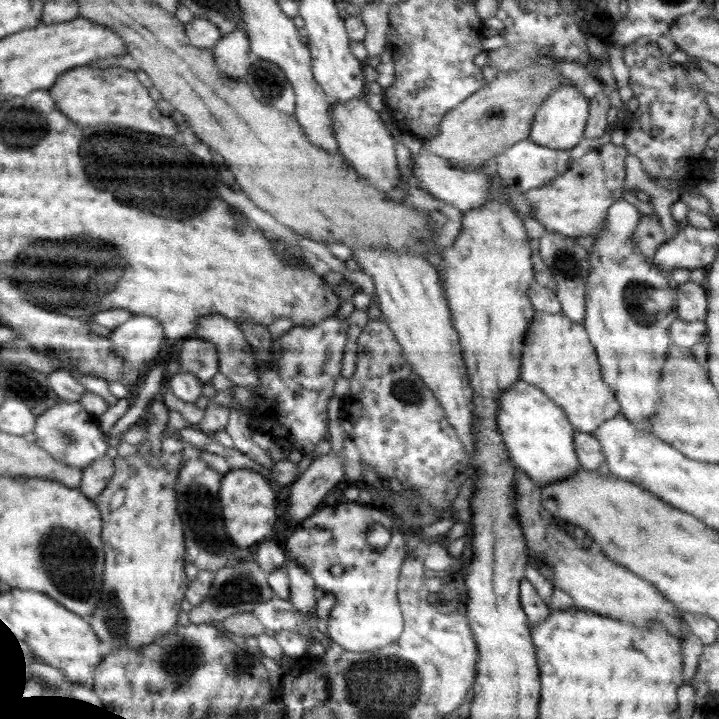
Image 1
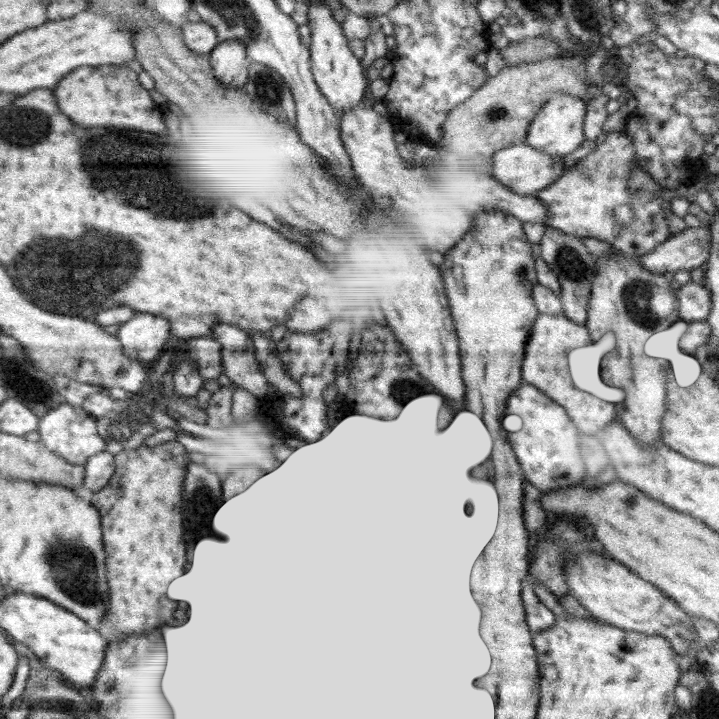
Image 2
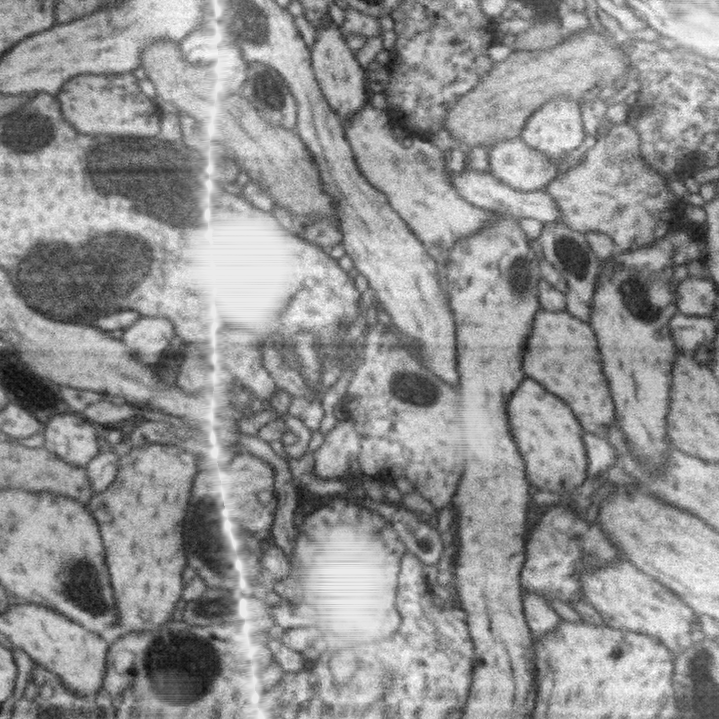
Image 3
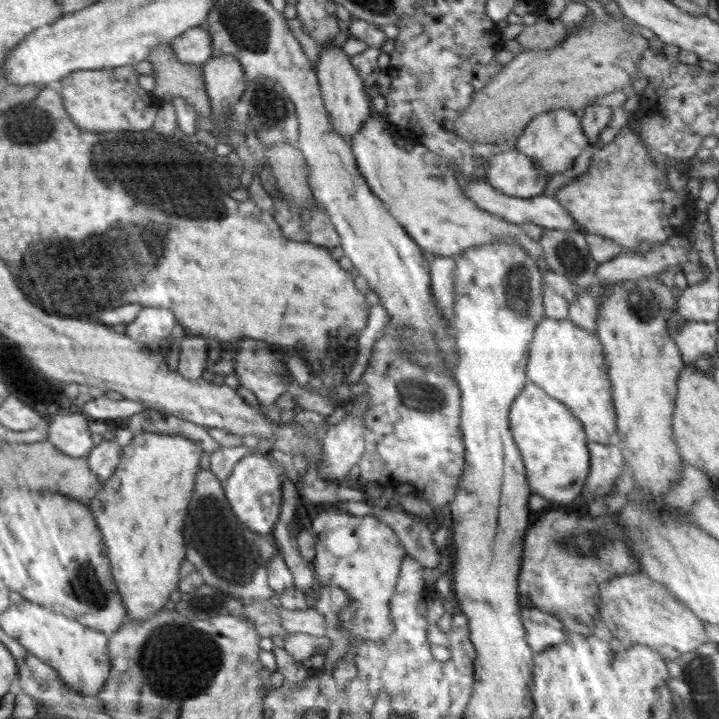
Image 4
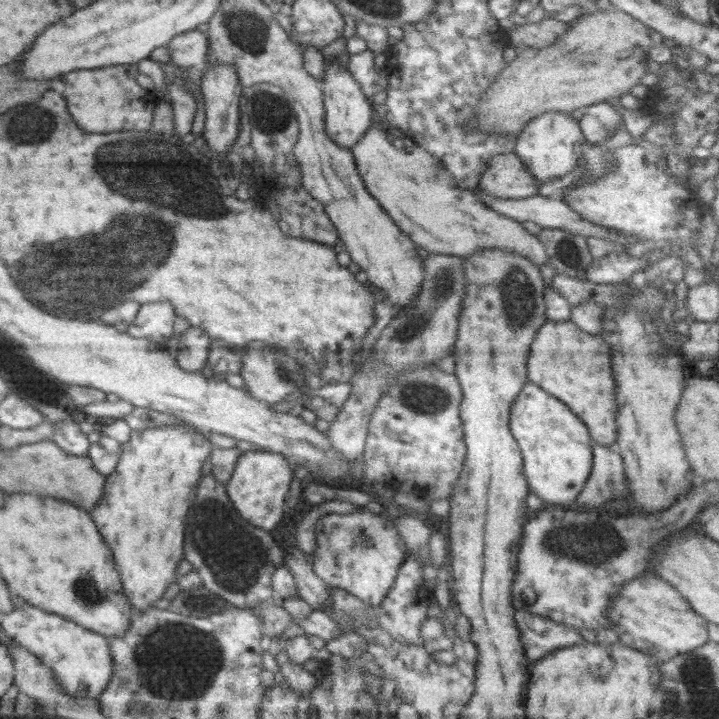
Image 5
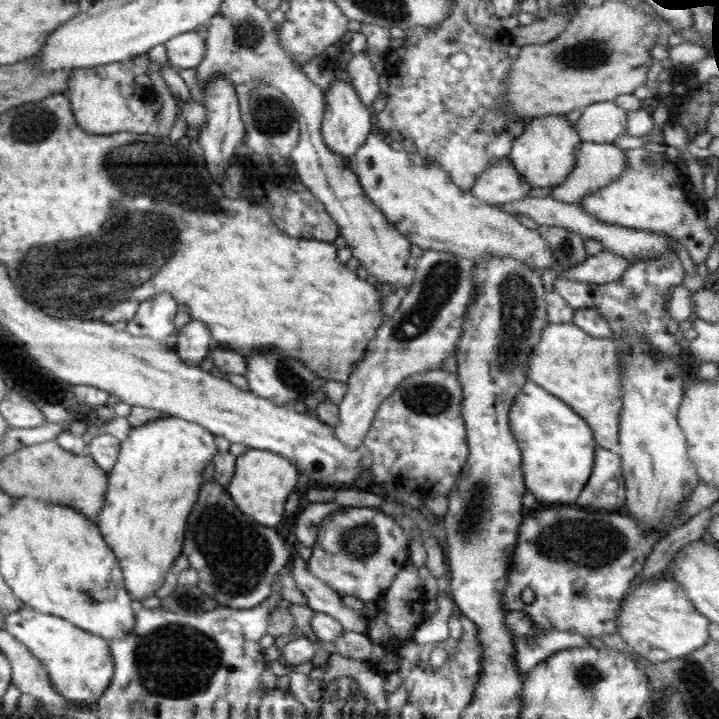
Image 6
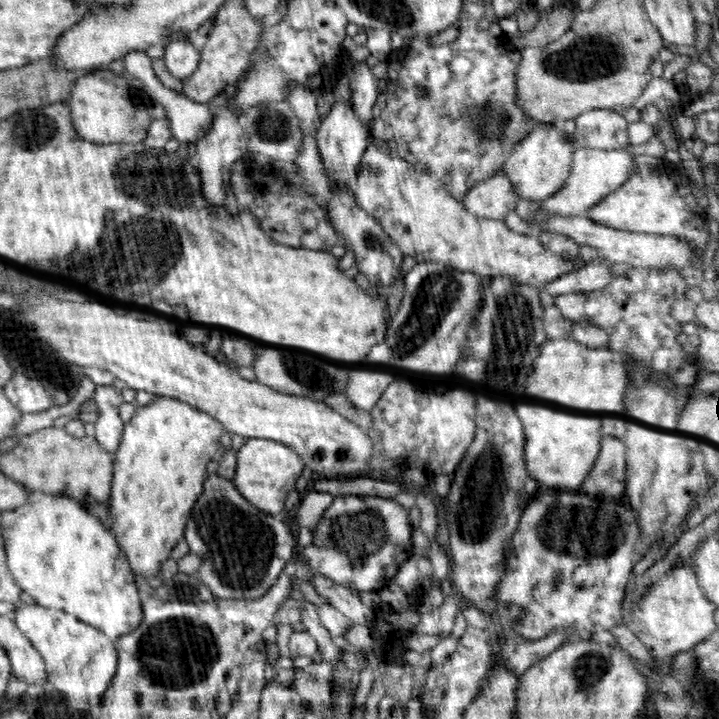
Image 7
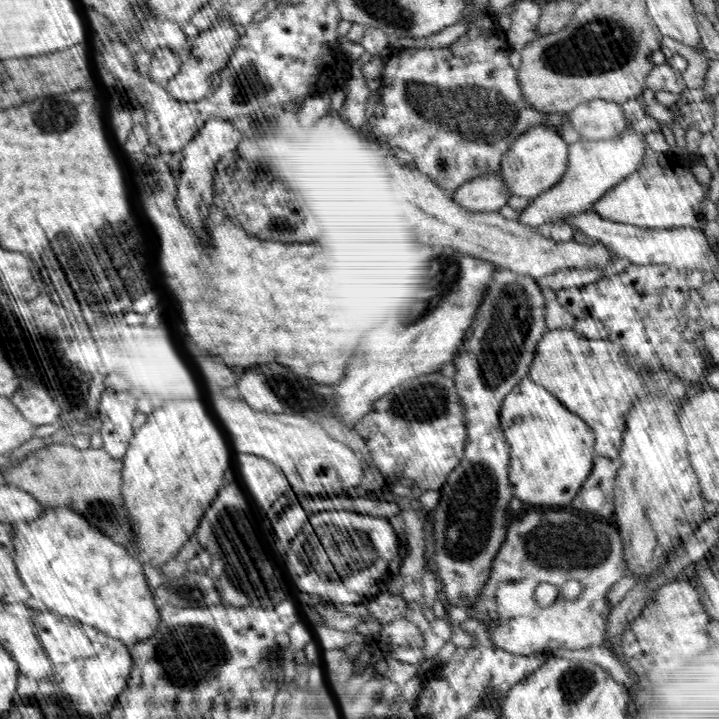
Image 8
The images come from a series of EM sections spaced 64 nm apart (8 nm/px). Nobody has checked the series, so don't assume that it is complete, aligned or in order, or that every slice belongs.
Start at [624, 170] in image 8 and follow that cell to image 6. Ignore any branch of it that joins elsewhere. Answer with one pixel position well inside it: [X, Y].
[599, 164]

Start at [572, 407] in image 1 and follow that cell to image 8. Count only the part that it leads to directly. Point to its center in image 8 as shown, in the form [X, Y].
[588, 375]

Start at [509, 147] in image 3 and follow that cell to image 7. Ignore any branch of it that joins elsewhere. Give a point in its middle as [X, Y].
[495, 197]

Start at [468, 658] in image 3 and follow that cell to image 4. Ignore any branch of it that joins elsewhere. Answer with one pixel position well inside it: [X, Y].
[436, 694]

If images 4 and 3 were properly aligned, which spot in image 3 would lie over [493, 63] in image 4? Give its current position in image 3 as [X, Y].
[492, 57]

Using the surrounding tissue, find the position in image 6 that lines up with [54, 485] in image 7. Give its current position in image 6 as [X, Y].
[50, 498]

